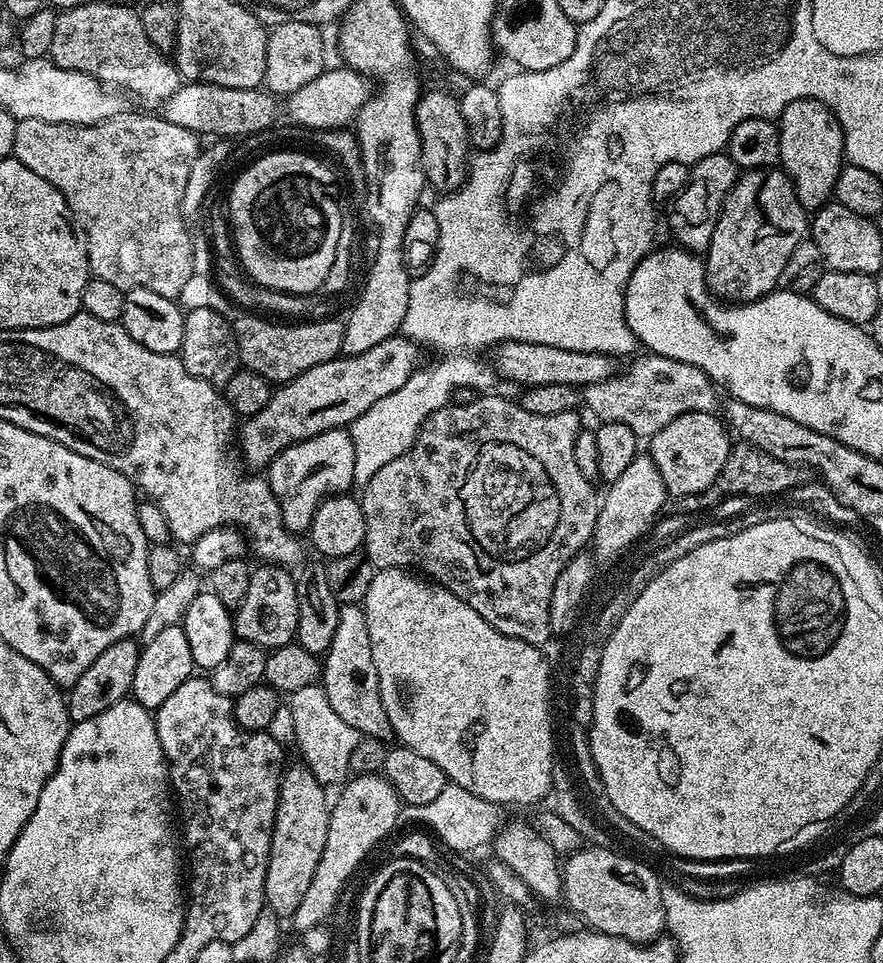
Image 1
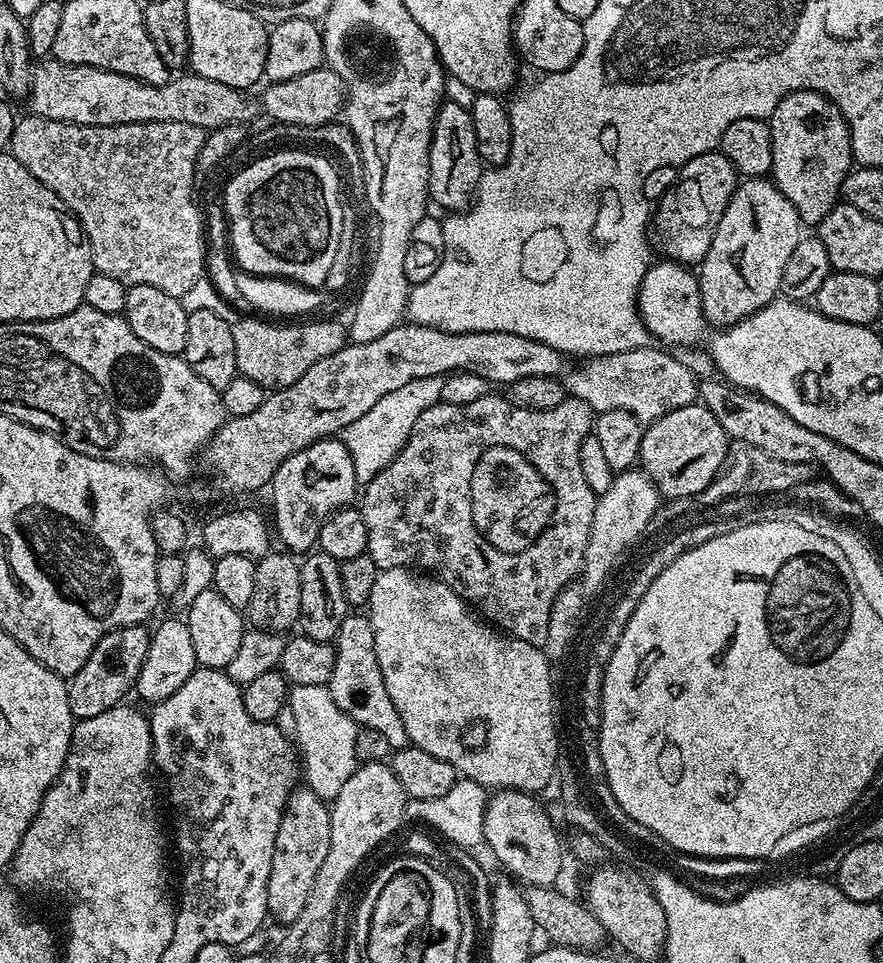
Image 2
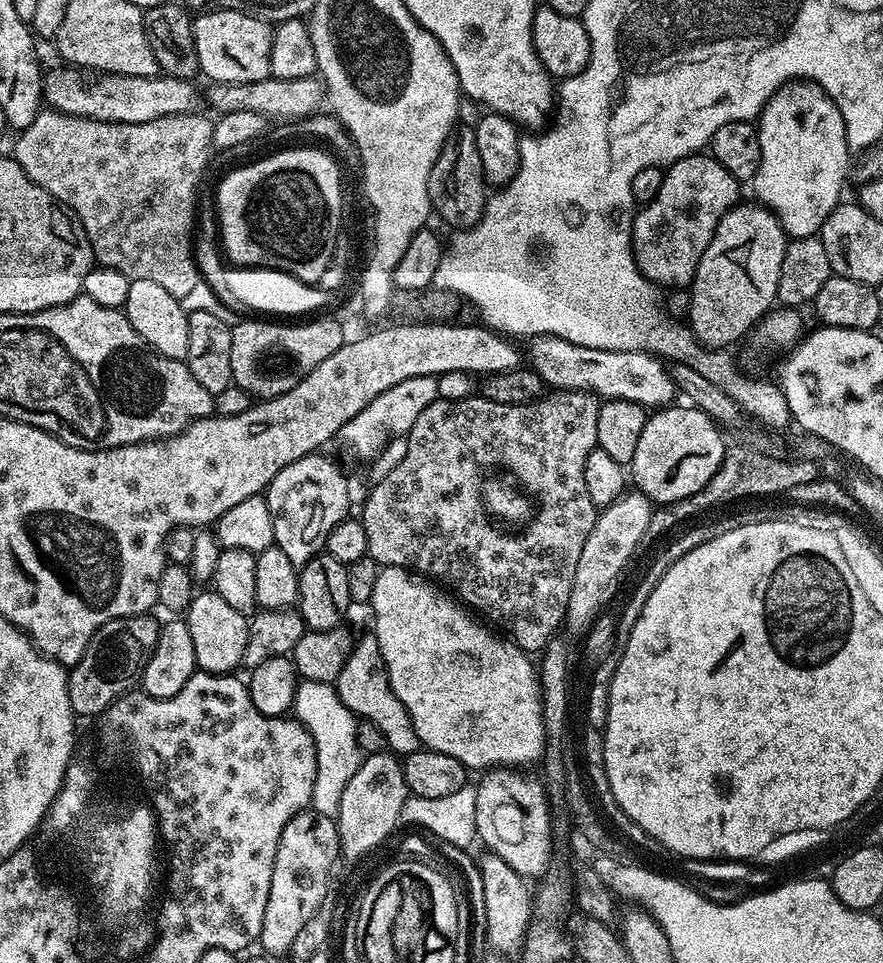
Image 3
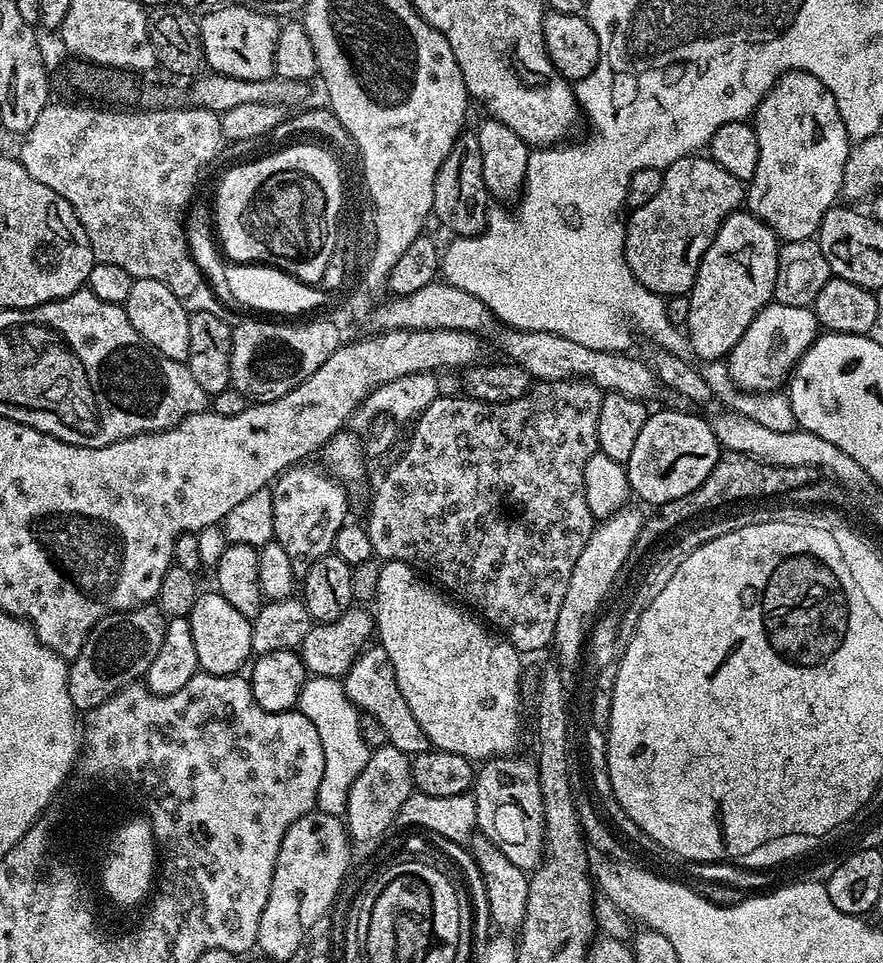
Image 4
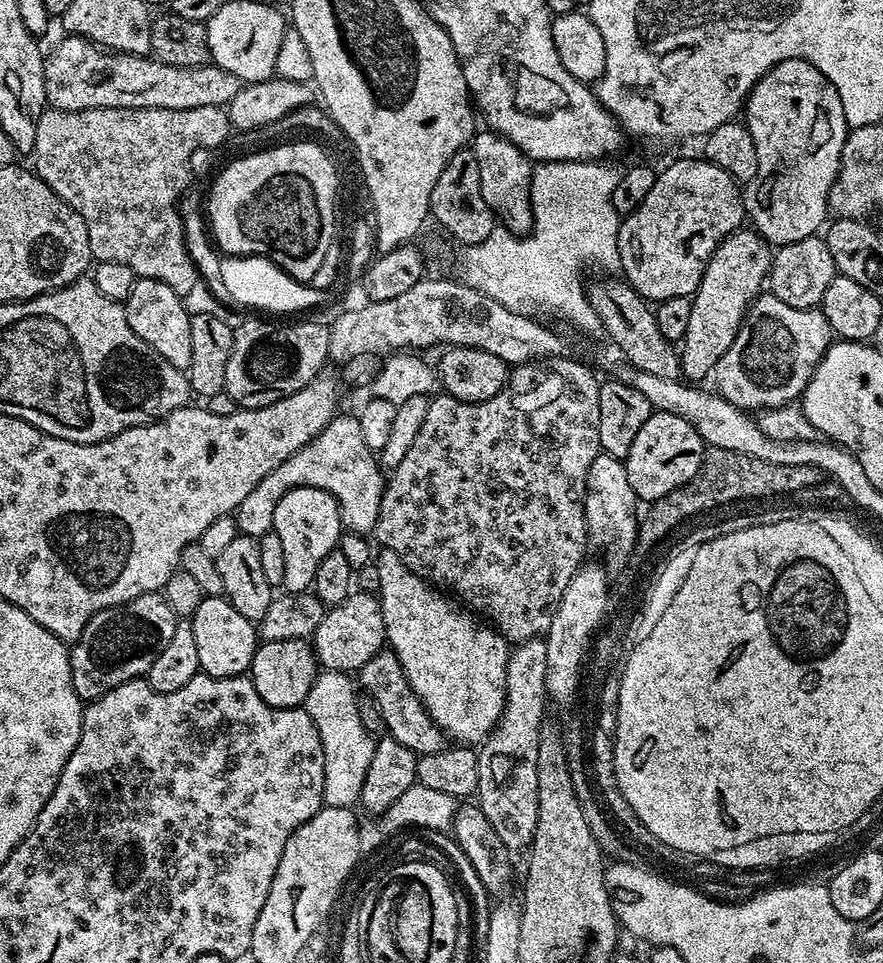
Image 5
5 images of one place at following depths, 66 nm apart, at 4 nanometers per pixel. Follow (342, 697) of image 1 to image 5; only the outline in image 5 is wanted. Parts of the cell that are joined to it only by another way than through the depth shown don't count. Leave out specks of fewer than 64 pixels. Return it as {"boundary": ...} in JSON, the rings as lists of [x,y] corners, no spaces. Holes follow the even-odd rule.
{"boundary":[[[383,650],[374,654],[358,671],[358,684],[361,689],[366,690],[367,695],[374,698],[378,710],[382,710],[382,718],[386,718],[388,727],[387,735],[402,742],[406,750],[421,757],[426,754],[438,754],[438,750],[446,746],[443,730],[434,723],[422,702],[412,693],[410,682],[393,652]]]}

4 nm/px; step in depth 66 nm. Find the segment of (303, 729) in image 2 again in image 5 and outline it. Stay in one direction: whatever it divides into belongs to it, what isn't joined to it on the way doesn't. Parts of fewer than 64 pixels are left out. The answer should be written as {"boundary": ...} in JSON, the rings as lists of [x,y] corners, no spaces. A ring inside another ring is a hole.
{"boundary":[[[324,670],[317,675],[314,686],[310,686],[310,694],[306,694],[302,705],[310,714],[314,726],[318,726],[318,738],[322,738],[324,804],[329,808],[352,808],[360,804],[362,782],[366,782],[366,770],[370,767],[370,758],[374,758],[376,745],[373,736],[366,730],[366,726],[362,726],[362,718],[358,718],[357,695],[357,685],[349,673]]]}

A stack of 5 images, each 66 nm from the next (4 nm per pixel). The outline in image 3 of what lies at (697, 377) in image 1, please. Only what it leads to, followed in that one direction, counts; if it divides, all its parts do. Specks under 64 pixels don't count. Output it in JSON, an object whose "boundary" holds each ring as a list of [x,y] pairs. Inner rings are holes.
{"boundary":[[[538,336],[531,341],[532,344],[532,361],[530,361],[530,367],[533,372],[536,372],[544,379],[545,385],[549,389],[559,390],[561,392],[586,392],[597,398],[603,398],[604,400],[625,400],[626,402],[634,402],[639,404],[641,408],[645,410],[659,410],[665,406],[673,403],[672,395],[677,395],[678,389],[676,383],[672,381],[672,373],[666,367],[665,361],[649,356],[646,352],[619,352],[618,350],[594,350],[590,346],[578,346],[574,342],[566,342],[558,338],[557,336]]]}

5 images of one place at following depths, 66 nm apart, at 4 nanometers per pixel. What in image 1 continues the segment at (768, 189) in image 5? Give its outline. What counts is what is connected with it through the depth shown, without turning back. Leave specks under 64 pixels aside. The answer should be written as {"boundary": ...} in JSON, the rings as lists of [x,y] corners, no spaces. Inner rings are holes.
{"boundary":[[[817,100],[790,102],[778,117],[782,171],[792,182],[792,188],[805,210],[823,208],[833,199],[836,176],[845,163],[844,132],[835,114]]]}

